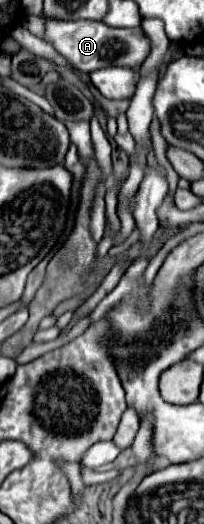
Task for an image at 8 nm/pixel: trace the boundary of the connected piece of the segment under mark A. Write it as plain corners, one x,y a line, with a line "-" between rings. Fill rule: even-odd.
45,18
45,40
81,72
93,72
105,66
137,66
149,54
149,40
141,28
109,28
93,20
57,20

